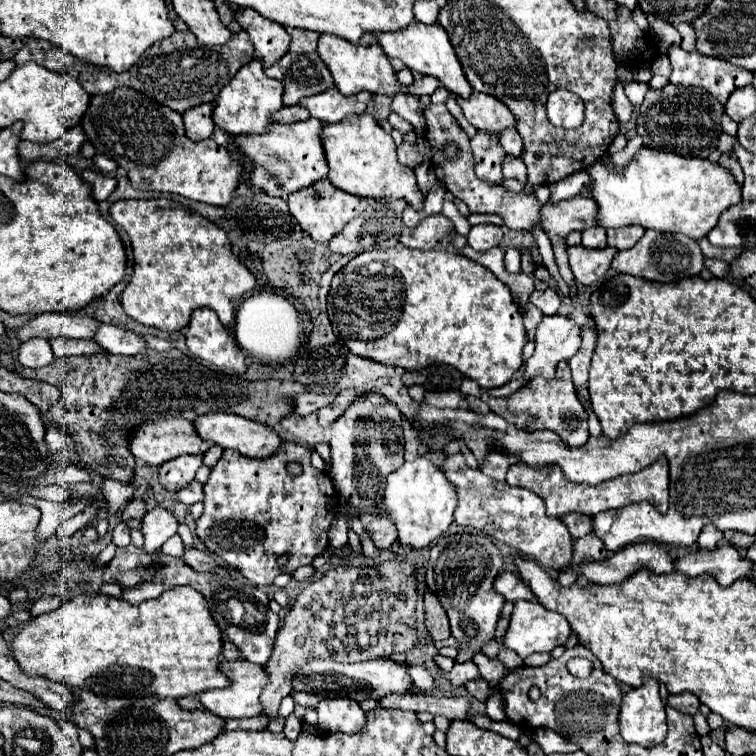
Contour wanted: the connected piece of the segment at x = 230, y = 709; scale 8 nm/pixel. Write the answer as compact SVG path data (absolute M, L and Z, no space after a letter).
M236 660L236 662L220 662L220 672L230 680L228 688L216 688L216 690L206 690L198 694L198 700L202 706L220 718L252 718L260 714L260 694L264 686L268 684L268 676L264 676L264 668L256 666L248 660Z

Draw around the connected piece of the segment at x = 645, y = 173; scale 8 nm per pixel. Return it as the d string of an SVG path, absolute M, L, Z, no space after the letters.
M642 146L622 168L606 168L602 160L588 168L592 198L598 204L598 226L642 226L658 232L682 232L694 240L704 238L716 226L720 212L742 200L734 176L720 164L700 158L684 158Z

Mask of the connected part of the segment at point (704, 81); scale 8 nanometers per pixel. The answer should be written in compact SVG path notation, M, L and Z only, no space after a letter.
M672 46L668 50L668 58L672 62L672 84L704 88L722 104L726 104L736 88L752 84L752 72L736 68L734 64L724 64L724 60L716 60L712 56L684 52L680 46Z

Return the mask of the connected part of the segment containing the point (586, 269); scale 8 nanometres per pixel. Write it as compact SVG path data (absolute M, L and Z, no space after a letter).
M570 246L568 258L570 258L570 268L574 278L584 286L590 286L592 282L600 280L610 270L616 252L618 252L616 248L590 250L582 246Z

